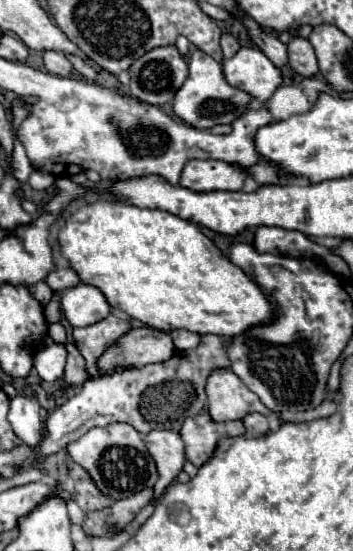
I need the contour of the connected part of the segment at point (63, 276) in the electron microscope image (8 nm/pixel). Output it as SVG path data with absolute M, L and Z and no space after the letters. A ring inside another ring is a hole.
M57 249L57 255L54 255L55 268L51 271L51 274L47 276L47 284L49 284L49 288L51 290L67 290L67 288L73 288L73 286L77 286L81 280L79 280L79 276L71 270L71 268L63 268L61 270L61 253Z

